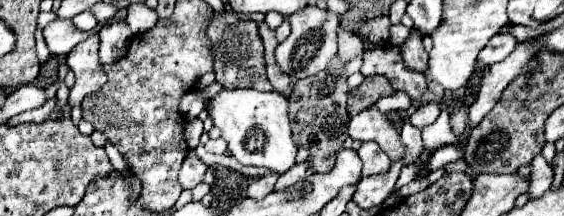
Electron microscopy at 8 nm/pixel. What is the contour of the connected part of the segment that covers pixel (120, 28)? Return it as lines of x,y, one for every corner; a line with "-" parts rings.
108,22
100,30
100,64
114,64
126,54
126,42
130,42
132,32
126,22

